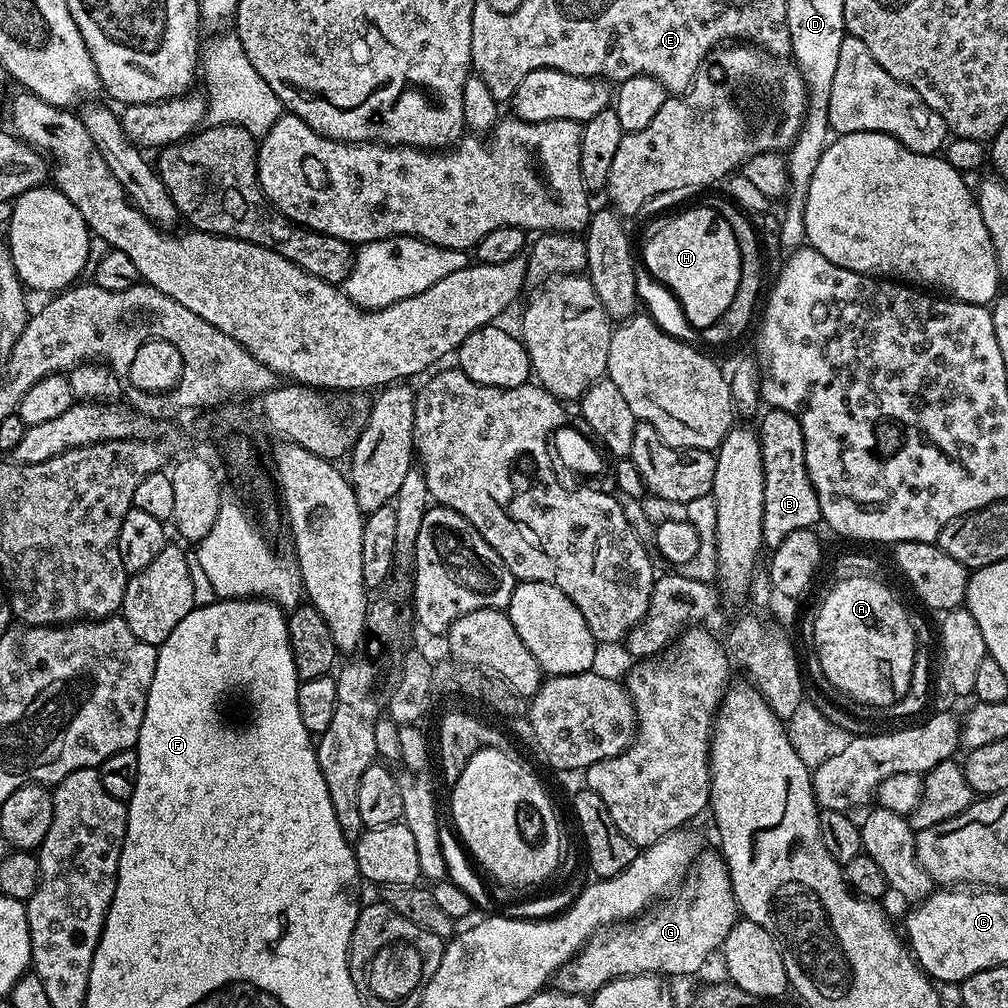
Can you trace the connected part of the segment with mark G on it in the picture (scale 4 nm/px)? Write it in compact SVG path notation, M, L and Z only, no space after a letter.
M701 851L690 869L690 875L683 881L680 894L681 896L677 900L669 899L667 902L643 913L639 918L625 923L607 934L600 934L589 940L585 948L573 960L567 960L556 971L554 977L555 991L591 997L598 990L602 990L602 986L606 986L610 981L623 976L646 976L669 972L668 976L672 978L682 976L685 973L695 977L699 973L699 968L715 952L717 955L723 949L726 934L730 934L730 930L736 925L738 919L736 895L732 893L728 867L719 851Z

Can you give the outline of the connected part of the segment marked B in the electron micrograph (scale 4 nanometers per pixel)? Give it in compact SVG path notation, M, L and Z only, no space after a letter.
M768 408L759 420L758 435L764 463L762 534L764 548L771 550L786 542L794 530L815 529L821 523L820 507L818 494L806 470L806 442L802 438L802 426L798 426L798 418L781 408Z

